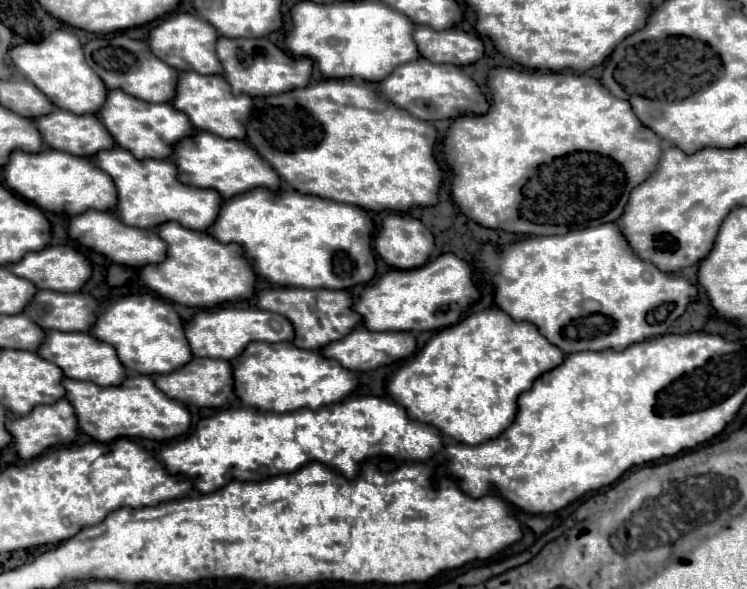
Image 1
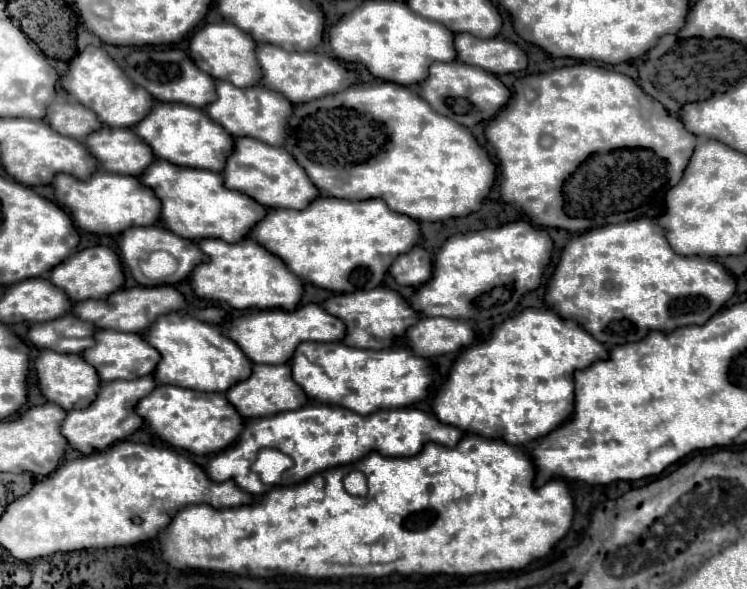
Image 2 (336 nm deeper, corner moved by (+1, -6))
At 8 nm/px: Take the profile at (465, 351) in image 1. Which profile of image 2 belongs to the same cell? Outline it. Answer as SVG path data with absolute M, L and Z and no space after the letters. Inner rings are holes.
M527 308L517 316L503 320L491 336L475 342L455 360L447 380L439 386L433 400L433 414L439 422L449 422L467 434L485 434L487 438L505 438L513 446L533 442L561 422L565 422L573 410L573 372L591 366L595 360L605 358L603 344L593 340L573 320L563 320L555 310Z

